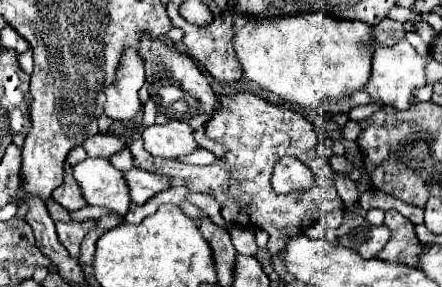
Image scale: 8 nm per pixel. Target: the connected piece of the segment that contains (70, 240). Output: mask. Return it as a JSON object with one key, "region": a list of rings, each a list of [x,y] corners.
{"region":[[[56,221],[56,231],[58,231],[58,239],[60,243],[68,249],[68,253],[72,257],[78,257],[78,249],[80,249],[80,241],[86,235],[86,221],[78,223],[78,221]]]}

